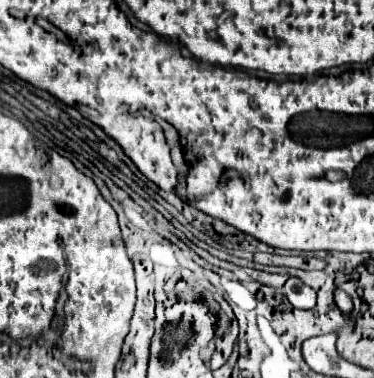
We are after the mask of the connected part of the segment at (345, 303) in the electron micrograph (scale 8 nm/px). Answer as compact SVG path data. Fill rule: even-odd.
M336 290L336 302L338 302L338 308L340 308L340 312L342 312L342 316L350 316L352 314L352 298L344 292L344 290Z

